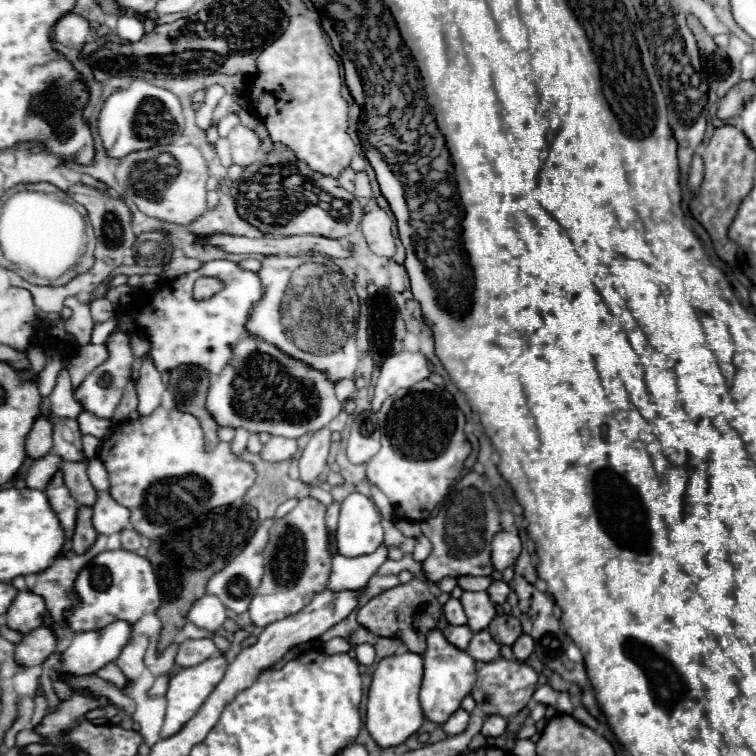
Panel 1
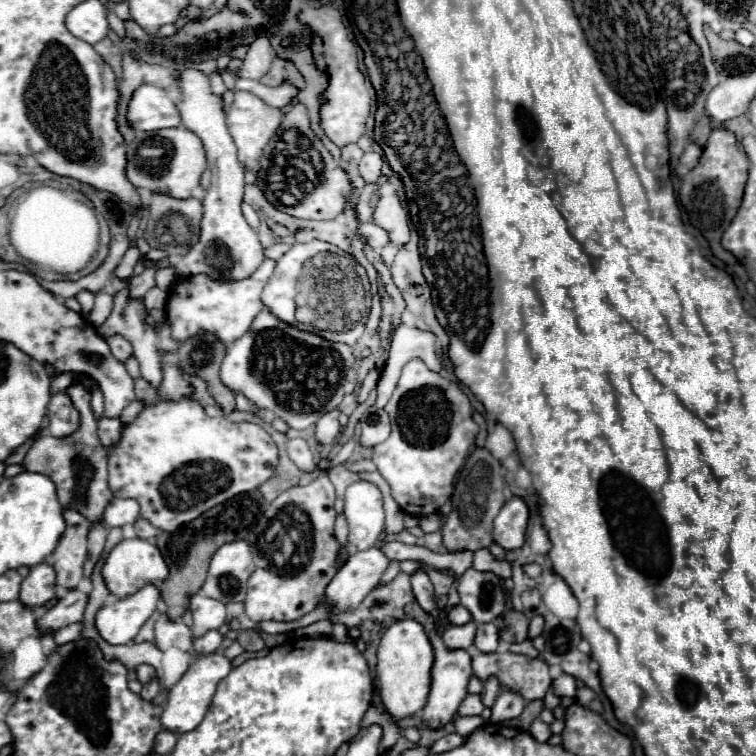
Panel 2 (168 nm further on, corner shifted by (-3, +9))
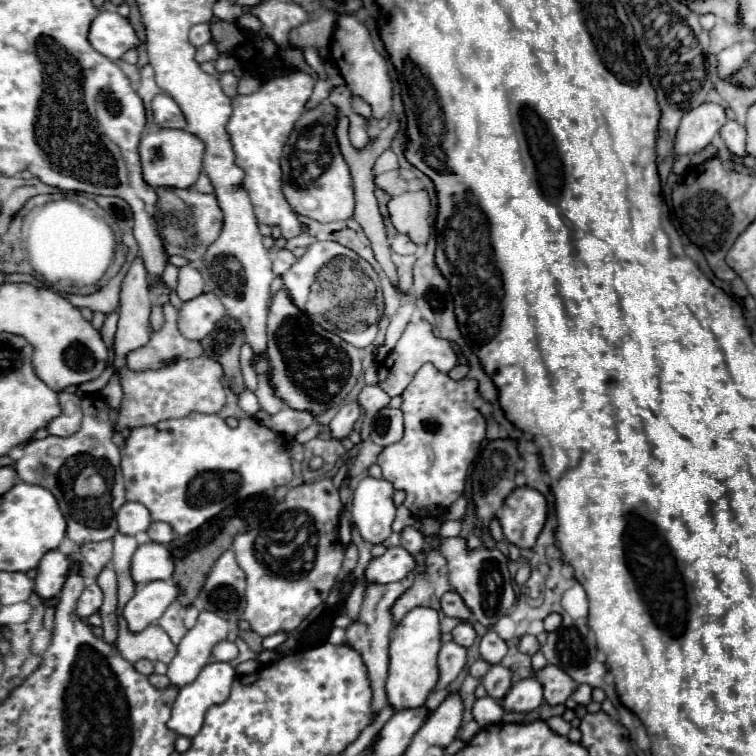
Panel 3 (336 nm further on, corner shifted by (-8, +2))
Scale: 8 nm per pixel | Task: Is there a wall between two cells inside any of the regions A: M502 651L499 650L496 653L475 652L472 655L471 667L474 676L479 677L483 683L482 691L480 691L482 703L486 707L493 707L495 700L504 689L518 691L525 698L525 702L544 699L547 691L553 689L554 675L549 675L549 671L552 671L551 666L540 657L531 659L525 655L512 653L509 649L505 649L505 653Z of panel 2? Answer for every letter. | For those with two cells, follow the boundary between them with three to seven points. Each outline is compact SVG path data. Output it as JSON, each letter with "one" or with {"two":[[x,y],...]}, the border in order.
{"A":{"two":[[482,681],[494,675],[502,689]]}}

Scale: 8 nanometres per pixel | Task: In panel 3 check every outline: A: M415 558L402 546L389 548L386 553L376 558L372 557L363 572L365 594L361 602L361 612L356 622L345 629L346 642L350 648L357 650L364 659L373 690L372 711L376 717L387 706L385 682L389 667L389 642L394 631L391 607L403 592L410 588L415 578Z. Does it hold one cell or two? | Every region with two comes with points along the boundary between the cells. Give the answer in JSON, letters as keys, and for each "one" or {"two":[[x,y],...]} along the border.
{"A":{"two":[[413,572],[408,572],[397,581],[388,583],[372,582],[365,585]]}}

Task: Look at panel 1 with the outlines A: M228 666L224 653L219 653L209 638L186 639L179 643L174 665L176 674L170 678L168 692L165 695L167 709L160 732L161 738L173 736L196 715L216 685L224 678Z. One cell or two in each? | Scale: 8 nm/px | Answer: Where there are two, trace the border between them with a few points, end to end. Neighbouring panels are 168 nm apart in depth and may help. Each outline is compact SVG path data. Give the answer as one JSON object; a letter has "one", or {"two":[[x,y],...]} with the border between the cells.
{"A":{"two":[[218,653],[212,654],[195,665],[176,670]]}}

